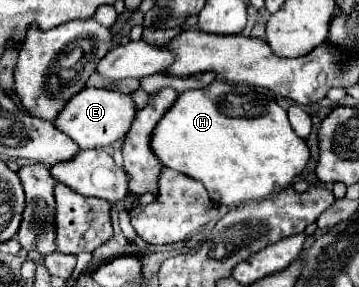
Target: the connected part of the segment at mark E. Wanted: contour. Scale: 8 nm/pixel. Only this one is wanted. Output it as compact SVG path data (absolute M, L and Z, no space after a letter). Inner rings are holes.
M85 89L73 95L61 113L55 117L55 127L69 135L81 149L101 149L119 141L131 127L135 117L135 105L129 95L111 89Z

